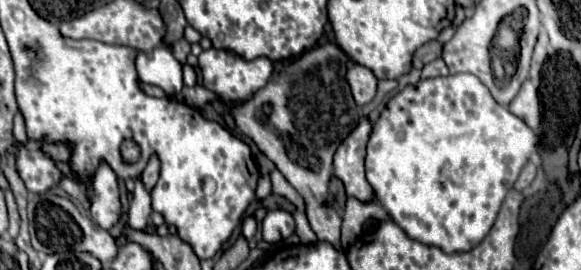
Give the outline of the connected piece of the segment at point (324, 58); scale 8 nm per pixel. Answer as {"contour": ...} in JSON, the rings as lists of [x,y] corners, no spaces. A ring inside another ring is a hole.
{"contour":[[[326,43],[292,61],[282,73],[274,73],[254,99],[238,105],[232,115],[244,135],[276,163],[288,183],[304,197],[308,221],[320,241],[340,247],[340,215],[328,203],[328,181],[332,177],[332,155],[338,143],[354,131],[360,121],[358,105],[344,79],[350,59],[338,45]],[[340,131],[340,141],[338,141]]]}

